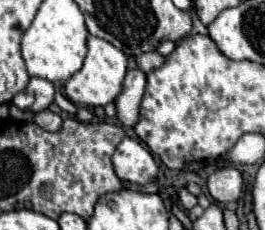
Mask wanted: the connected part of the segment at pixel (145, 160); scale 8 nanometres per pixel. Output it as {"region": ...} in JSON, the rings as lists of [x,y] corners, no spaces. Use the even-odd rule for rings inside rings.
{"region":[[[128,136],[118,144],[112,164],[120,180],[146,184],[158,176],[158,164],[154,162],[152,154],[138,140]]]}

